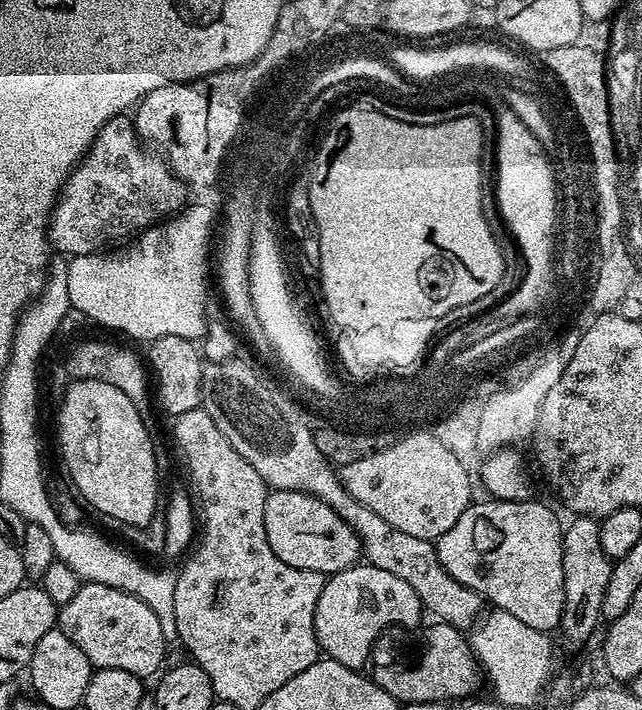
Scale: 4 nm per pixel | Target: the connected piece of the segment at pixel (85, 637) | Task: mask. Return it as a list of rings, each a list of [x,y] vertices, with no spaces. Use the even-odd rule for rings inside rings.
[[[81,583],[78,594],[59,609],[58,627],[86,654],[93,669],[127,670],[135,676],[149,678],[155,677],[161,671],[160,664],[165,663],[166,641],[154,610],[134,594],[114,586]]]

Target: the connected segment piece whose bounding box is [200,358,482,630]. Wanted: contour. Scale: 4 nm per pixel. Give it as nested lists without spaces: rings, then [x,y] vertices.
[[[240,359],[214,360],[205,363],[202,374],[201,405],[206,410],[206,414],[210,414],[210,418],[214,418],[218,430],[222,430],[222,434],[226,434],[226,442],[230,442],[230,446],[234,446],[234,450],[238,450],[238,454],[242,454],[242,458],[246,458],[246,462],[250,462],[250,466],[254,466],[254,470],[258,470],[258,474],[262,474],[269,489],[277,492],[282,490],[305,492],[326,502],[326,506],[333,508],[354,530],[354,534],[360,540],[363,559],[369,564],[378,566],[378,570],[387,570],[388,573],[402,578],[402,582],[414,586],[414,594],[418,594],[421,605],[427,611],[429,608],[436,615],[433,617],[437,621],[453,624],[454,627],[461,630],[471,629],[482,616],[482,611],[480,612],[482,598],[477,592],[462,586],[462,582],[455,580],[444,569],[433,541],[414,538],[410,534],[402,534],[398,530],[394,530],[394,526],[390,526],[385,520],[378,518],[378,514],[374,514],[374,510],[362,506],[362,502],[358,502],[345,491],[344,484],[340,481],[339,471],[325,460],[321,446],[315,445],[308,439],[308,432],[303,431],[303,424],[298,418],[294,418],[294,410],[290,410],[290,407],[286,406],[281,398],[278,398],[276,388],[268,385],[256,373],[254,365],[247,364],[246,361]]]

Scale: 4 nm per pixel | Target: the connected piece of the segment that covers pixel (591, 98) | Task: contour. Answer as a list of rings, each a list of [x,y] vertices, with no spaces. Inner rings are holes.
[[[577,42],[570,46],[548,50],[542,54],[542,60],[562,84],[567,101],[576,102],[580,116],[588,126],[588,134],[596,156],[596,166],[600,166],[600,170],[608,170],[608,162],[620,162],[620,159],[616,153],[609,120],[608,90],[605,86],[606,60],[601,53],[599,55],[594,49],[583,44]]]

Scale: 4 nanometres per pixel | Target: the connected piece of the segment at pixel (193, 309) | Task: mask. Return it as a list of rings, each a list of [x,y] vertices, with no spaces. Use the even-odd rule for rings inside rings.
[[[189,203],[171,218],[139,233],[121,252],[113,256],[93,254],[74,256],[68,260],[69,302],[82,315],[117,328],[128,336],[151,342],[159,336],[174,334],[178,338],[199,341],[208,328],[208,296],[210,293],[210,245],[214,240],[212,212],[204,204]]]

